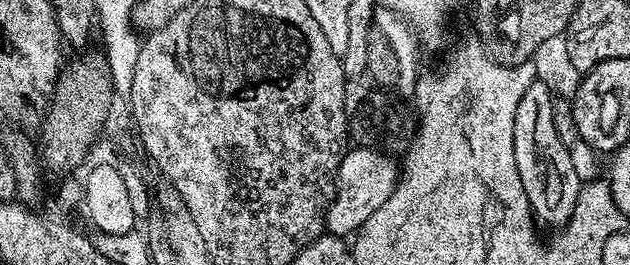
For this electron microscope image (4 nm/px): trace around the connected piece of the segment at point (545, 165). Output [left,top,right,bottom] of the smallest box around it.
[514,81,582,229]

